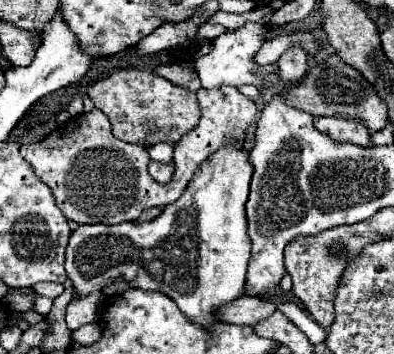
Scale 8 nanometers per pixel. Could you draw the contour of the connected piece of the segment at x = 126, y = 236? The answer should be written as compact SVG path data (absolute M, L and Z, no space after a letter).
M227 141L215 155L207 157L185 193L171 205L163 209L159 217L145 223L119 223L119 225L79 225L77 231L71 233L67 245L67 261L65 271L73 281L75 295L87 297L91 293L103 291L105 283L115 283L125 279L131 289L143 291L159 291L173 299L177 307L197 325L213 325L215 323L215 307L221 303L229 303L235 297L243 295L243 283L247 273L247 263L251 255L251 245L247 239L247 219L245 219L245 203L249 195L249 183L253 175L253 165L249 159L247 143Z

